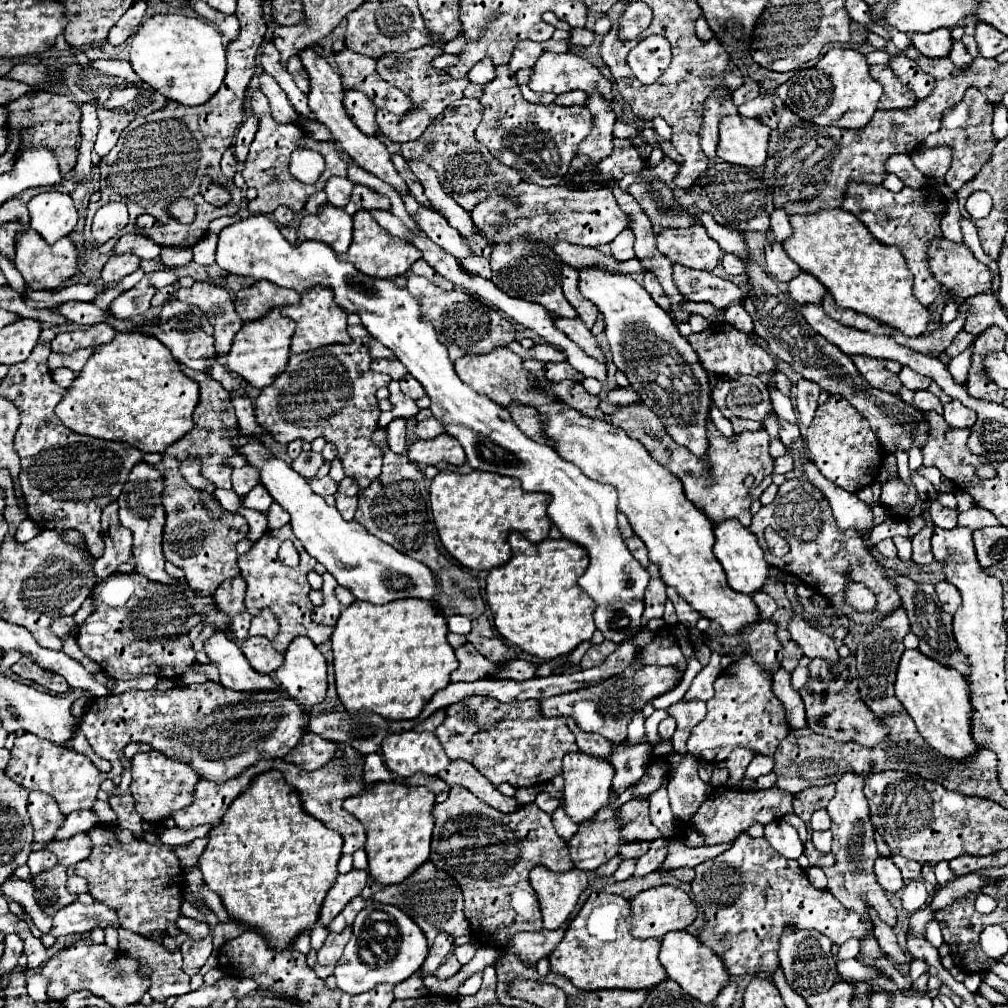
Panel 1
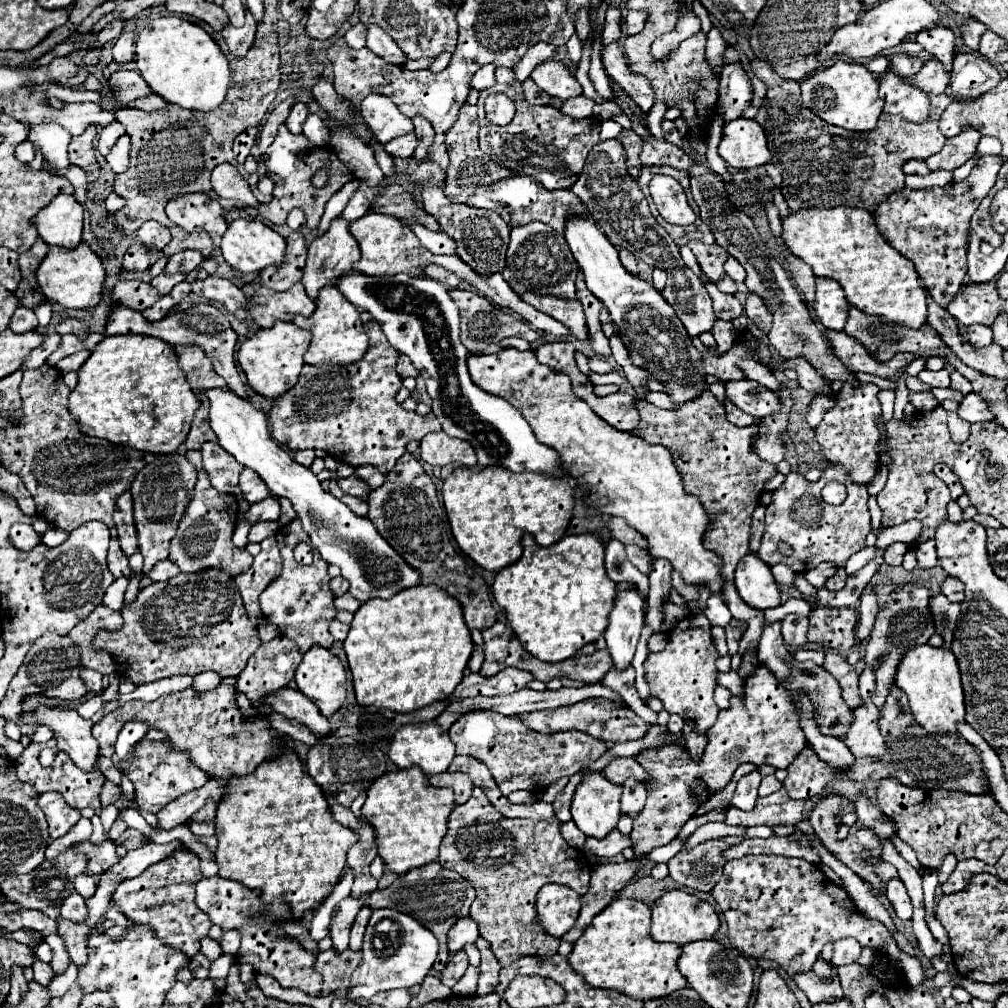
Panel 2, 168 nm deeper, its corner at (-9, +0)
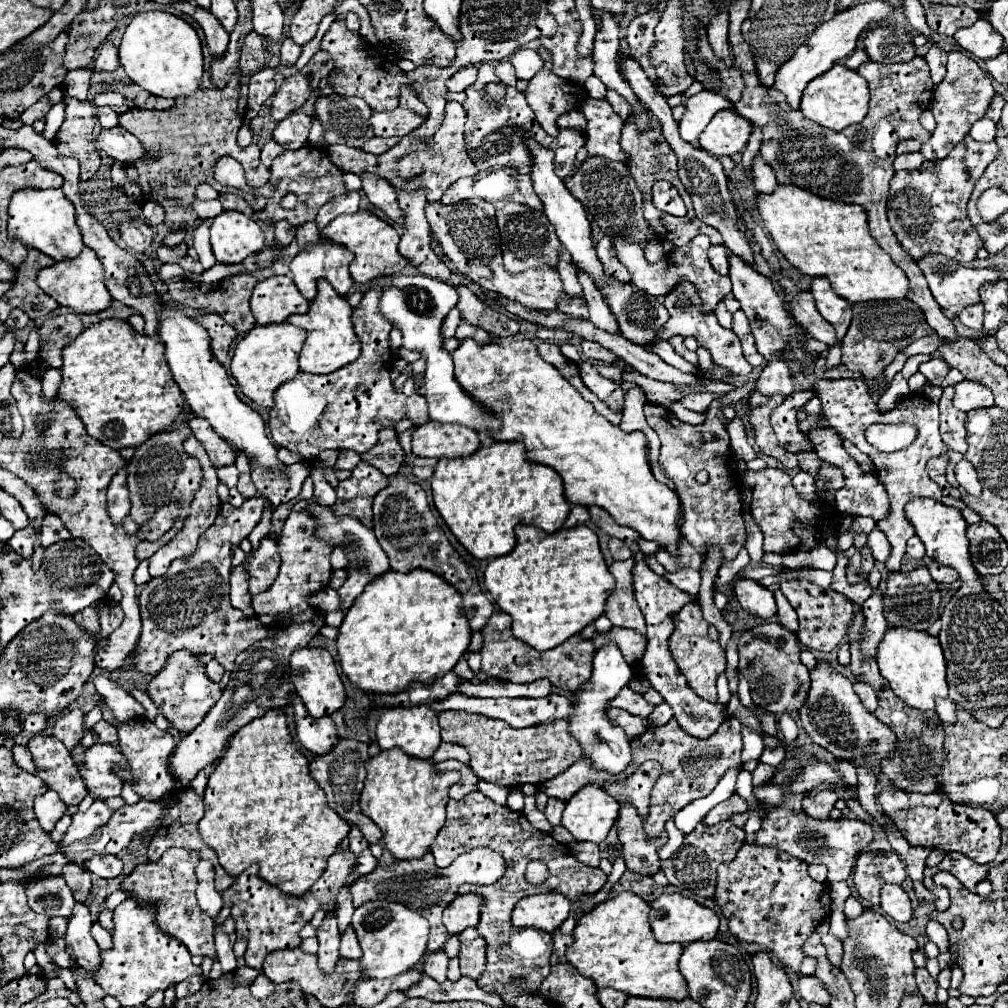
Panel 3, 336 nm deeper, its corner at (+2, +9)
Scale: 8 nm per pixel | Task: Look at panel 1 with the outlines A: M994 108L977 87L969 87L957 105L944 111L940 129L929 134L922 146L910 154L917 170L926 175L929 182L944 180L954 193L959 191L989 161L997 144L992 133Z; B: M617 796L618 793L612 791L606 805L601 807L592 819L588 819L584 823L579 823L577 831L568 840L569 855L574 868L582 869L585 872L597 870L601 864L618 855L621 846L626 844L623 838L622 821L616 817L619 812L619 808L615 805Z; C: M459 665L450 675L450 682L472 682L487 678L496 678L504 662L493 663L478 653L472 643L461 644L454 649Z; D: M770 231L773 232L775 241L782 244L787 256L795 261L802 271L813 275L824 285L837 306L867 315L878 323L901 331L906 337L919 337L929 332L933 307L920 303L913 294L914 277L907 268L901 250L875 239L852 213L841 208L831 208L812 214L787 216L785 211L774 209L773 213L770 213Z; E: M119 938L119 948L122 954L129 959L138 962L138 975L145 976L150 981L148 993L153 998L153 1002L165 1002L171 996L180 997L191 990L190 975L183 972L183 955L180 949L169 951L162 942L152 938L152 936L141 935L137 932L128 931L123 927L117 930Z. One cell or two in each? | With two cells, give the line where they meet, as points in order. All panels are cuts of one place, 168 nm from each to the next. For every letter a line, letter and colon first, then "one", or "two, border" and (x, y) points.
A: two, border (922, 146), (945, 145), (948, 148), (951, 160), (943, 176), (944, 179)
B: one
C: one
D: two, border (789, 216), (792, 234), (782, 244)
E: one

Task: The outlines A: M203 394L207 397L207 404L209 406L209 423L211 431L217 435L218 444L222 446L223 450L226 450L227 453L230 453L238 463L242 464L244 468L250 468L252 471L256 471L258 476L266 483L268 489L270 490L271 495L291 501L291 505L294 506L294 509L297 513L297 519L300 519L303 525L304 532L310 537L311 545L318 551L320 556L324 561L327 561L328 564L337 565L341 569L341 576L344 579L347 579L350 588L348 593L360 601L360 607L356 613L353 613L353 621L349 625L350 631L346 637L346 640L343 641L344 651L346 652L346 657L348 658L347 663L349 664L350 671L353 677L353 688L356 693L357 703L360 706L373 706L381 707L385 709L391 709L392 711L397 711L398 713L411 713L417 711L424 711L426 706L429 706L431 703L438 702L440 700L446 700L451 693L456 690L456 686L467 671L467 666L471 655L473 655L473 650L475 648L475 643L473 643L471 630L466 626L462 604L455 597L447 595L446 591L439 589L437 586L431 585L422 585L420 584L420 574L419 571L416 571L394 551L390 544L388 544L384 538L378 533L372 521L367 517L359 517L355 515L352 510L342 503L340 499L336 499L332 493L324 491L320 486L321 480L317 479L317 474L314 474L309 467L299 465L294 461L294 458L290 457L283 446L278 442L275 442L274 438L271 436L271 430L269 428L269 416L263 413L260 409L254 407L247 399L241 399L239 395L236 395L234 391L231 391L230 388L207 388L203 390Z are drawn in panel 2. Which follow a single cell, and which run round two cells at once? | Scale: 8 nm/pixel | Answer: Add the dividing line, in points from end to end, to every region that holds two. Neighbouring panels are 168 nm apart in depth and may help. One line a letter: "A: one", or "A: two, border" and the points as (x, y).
A: two, border (419, 584), (398, 590), (388, 598), (371, 597), (360, 604)

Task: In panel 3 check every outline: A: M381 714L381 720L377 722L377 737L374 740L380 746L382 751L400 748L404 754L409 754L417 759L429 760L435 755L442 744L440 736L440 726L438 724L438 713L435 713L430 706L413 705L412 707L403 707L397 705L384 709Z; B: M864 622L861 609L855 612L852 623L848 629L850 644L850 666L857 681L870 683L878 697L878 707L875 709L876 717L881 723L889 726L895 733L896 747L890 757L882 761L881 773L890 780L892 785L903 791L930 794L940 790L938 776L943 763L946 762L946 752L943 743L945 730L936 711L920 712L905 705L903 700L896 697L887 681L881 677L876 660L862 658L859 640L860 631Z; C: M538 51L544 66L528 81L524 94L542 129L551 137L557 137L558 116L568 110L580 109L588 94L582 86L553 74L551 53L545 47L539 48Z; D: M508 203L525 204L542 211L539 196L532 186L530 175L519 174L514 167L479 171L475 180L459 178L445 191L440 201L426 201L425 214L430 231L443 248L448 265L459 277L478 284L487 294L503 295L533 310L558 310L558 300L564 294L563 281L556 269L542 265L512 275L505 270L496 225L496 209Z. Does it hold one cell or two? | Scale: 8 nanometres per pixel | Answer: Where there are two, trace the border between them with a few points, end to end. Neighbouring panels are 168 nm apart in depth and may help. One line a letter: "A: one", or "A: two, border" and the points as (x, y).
A: one
B: one
C: one
D: two, border (440, 201), (448, 204), (469, 198), (479, 198), (488, 201), (496, 208)

